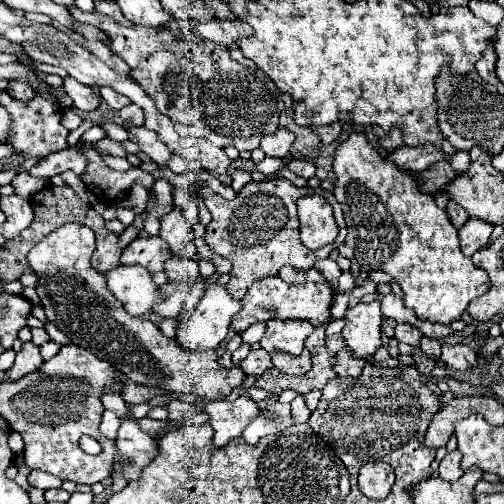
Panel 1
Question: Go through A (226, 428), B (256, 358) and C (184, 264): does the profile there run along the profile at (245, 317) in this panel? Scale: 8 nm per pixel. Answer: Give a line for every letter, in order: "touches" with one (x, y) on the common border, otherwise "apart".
A: apart
B: apart
C: apart

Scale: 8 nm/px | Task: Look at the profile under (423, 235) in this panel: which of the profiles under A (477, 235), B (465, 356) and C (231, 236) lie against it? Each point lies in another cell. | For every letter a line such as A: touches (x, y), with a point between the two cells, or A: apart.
A: touches (459, 245)
B: apart
C: touches (342, 213)

